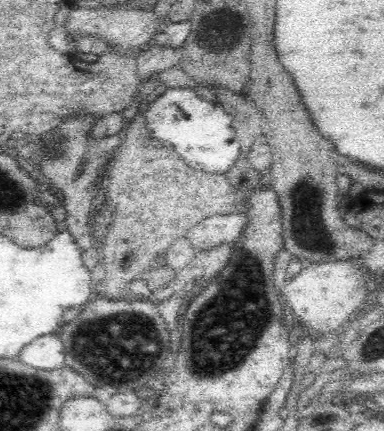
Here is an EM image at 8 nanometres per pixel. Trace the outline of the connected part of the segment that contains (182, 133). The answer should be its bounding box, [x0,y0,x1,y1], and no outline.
[142,88,241,174]

